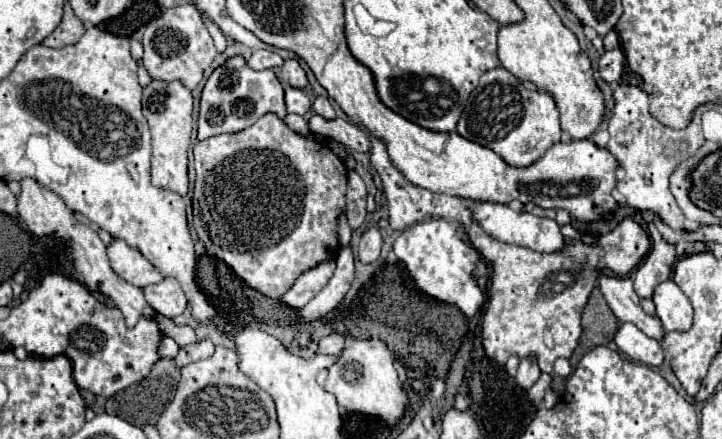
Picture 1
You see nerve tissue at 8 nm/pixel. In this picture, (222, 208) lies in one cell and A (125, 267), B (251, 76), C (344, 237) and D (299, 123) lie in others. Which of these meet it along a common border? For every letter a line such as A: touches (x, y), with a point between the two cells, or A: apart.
A: apart
B: touches (245, 127)
C: touches (337, 230)
D: touches (292, 129)

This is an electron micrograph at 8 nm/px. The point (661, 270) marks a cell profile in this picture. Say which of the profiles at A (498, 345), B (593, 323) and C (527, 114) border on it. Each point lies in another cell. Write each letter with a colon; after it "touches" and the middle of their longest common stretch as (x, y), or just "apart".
A: touches (646, 254)
B: apart
C: apart

